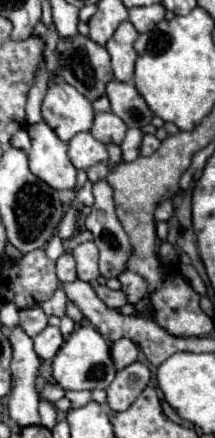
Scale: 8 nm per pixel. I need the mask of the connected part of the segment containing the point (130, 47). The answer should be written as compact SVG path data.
M124 21L118 25L116 33L106 43L106 49L112 57L112 69L114 77L118 81L132 81L134 77L134 63L136 63L136 51L134 41L138 39L138 31L130 21Z

